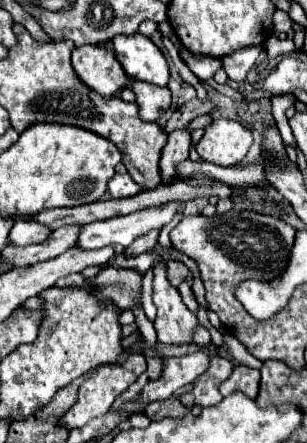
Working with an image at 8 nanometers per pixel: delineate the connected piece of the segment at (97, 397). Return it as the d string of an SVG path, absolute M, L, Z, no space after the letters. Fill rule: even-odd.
M131 355L123 365L117 367L101 367L97 375L87 379L81 385L77 405L65 413L61 419L65 427L83 427L95 417L105 415L111 409L111 403L117 395L121 395L137 377L146 370L143 355Z

